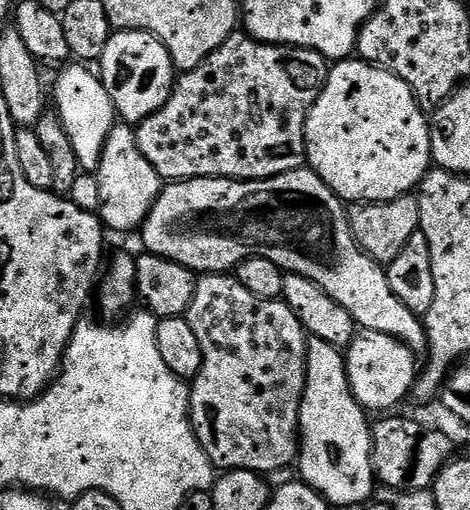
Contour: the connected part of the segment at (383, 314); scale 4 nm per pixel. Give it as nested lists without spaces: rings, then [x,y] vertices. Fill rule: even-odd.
[[[305,166],[296,168],[293,172],[287,172],[281,176],[272,176],[268,180],[221,180],[218,176],[207,176],[206,178],[198,178],[197,180],[177,180],[175,182],[165,183],[163,187],[161,187],[160,197],[154,202],[150,214],[143,222],[142,233],[143,232],[144,244],[148,247],[145,249],[147,249],[151,255],[170,258],[174,262],[186,266],[197,274],[228,274],[241,264],[243,260],[248,259],[249,256],[261,256],[262,258],[266,258],[270,262],[274,262],[278,265],[285,273],[301,276],[310,282],[314,282],[318,286],[322,286],[322,290],[326,290],[326,294],[330,294],[330,298],[334,298],[334,302],[339,302],[340,305],[346,306],[346,310],[350,310],[350,314],[354,314],[356,323],[361,329],[370,332],[390,334],[394,338],[402,341],[407,348],[412,349],[416,354],[425,351],[426,333],[421,317],[415,316],[410,310],[406,310],[406,306],[402,306],[402,302],[398,302],[394,290],[390,290],[387,271],[385,271],[377,260],[369,258],[358,246],[358,242],[353,238],[345,201],[334,195],[331,190],[324,185],[322,178],[316,172],[312,171],[311,167]]]

